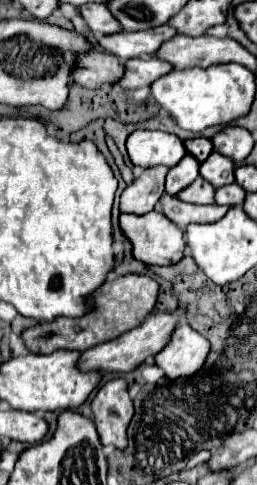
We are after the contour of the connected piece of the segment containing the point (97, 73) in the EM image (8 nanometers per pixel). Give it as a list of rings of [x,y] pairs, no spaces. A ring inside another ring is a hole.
[[[85,52],[77,64],[79,68],[73,72],[73,82],[85,88],[99,88],[101,84],[115,86],[125,72],[119,60],[107,52]]]

